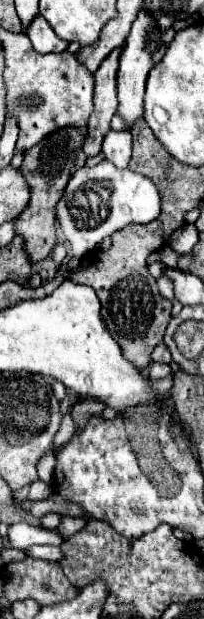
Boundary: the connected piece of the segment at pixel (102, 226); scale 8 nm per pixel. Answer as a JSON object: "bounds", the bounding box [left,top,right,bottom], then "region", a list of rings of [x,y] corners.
{"bounds":[57,159,161,259],"region":[[[109,159],[93,167],[81,167],[75,171],[67,189],[57,203],[57,219],[63,235],[71,243],[71,255],[81,259],[85,253],[95,249],[105,237],[123,229],[129,223],[151,223],[159,217],[161,197],[145,175],[131,169],[117,169]]]}

